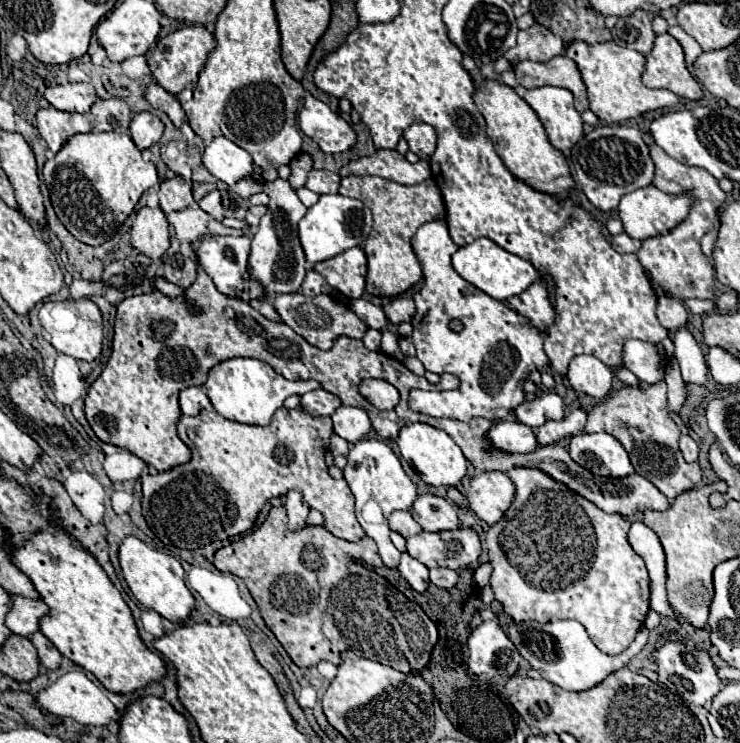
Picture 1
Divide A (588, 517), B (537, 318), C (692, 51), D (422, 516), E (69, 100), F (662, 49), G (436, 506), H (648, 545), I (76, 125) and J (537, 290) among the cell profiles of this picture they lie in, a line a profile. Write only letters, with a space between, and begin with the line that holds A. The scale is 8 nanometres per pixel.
A
B J
C
D G
E
F
H
I

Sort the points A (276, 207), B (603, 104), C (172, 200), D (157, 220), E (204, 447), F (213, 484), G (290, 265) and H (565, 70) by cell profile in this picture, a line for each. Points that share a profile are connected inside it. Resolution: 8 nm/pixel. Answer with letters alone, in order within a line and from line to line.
A G
B
C
D
E F
H

